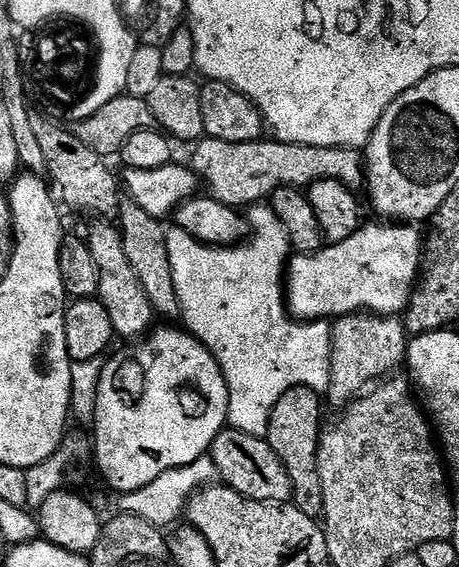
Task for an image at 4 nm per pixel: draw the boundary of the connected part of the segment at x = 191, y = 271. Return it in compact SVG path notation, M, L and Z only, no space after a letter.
M258 204L249 211L248 226L252 237L233 246L207 246L197 242L186 230L177 228L167 229L166 238L181 321L186 321L185 329L199 338L204 348L212 352L216 364L220 364L220 372L228 384L229 425L248 436L265 438L272 408L276 408L276 400L280 400L288 388L303 386L319 392L329 391L332 326L326 320L299 320L288 313L284 275L292 251L280 216L276 216L269 205Z

